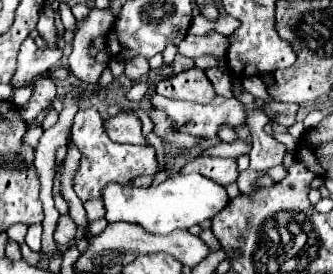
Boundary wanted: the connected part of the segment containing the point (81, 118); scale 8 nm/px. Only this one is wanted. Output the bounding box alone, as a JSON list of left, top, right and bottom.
[72,106,160,202]

